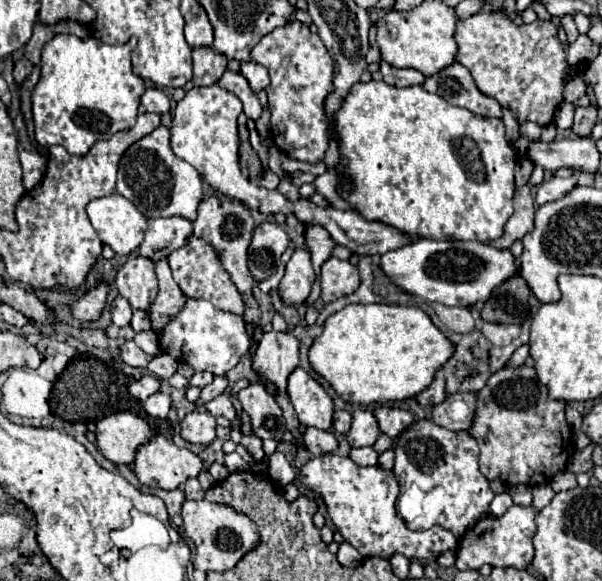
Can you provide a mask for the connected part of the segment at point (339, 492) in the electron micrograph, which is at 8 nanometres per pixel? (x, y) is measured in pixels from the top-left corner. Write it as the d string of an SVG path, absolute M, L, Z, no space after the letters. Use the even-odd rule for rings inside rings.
M324 454L308 460L298 474L300 482L318 492L326 504L328 516L334 522L336 530L344 536L348 544L352 544L364 558L392 558L394 554L404 554L406 558L432 562L444 550L454 550L458 538L442 528L432 526L424 532L412 532L406 528L404 520L398 516L394 508L396 478L394 472L384 470L382 466L358 466L350 458L342 458L336 454Z

